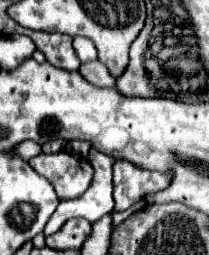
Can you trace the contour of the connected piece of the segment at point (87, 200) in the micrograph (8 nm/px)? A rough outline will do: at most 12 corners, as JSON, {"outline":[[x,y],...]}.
{"outline":[[92,147],[92,185],[60,201],[44,227],[56,233],[68,219],[94,223],[112,213],[114,159]]}

